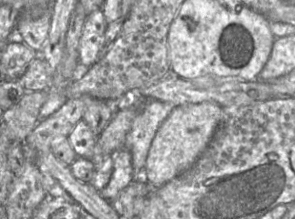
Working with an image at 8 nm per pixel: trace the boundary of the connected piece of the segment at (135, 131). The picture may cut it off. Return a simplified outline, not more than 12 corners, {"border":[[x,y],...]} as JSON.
{"border":[[139,99],[124,148],[142,175],[154,136],[175,106]]}

